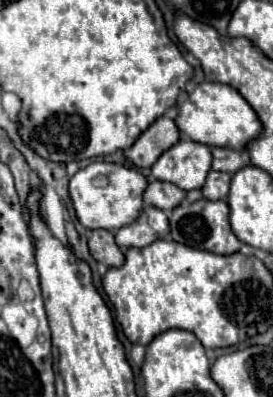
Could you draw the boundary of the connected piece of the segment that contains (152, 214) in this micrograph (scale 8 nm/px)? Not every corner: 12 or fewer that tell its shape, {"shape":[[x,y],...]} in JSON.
{"shape":[[149,206],[115,232],[119,248],[143,248],[169,232],[162,210]]}

